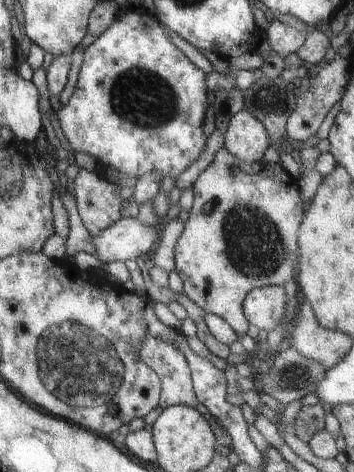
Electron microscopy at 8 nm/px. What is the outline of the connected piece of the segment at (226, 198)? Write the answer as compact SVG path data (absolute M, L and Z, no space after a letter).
M225 147L221 148L213 162L199 174L197 180L194 182L192 188L194 189L194 201L190 210L190 216L185 223L185 228L175 244L175 271L183 280L183 292L197 304L206 313L213 313L226 320L231 328L241 337L247 332L247 318L245 314L245 300L247 294L253 289L264 287L265 284L287 284L293 274L295 274L295 266L299 262L299 246L297 246L297 228L301 228L303 217L305 216L307 205L301 200L299 194L299 186L297 180L289 173L281 164L270 163L264 164L262 162L245 162L239 160L234 154L231 154Z

